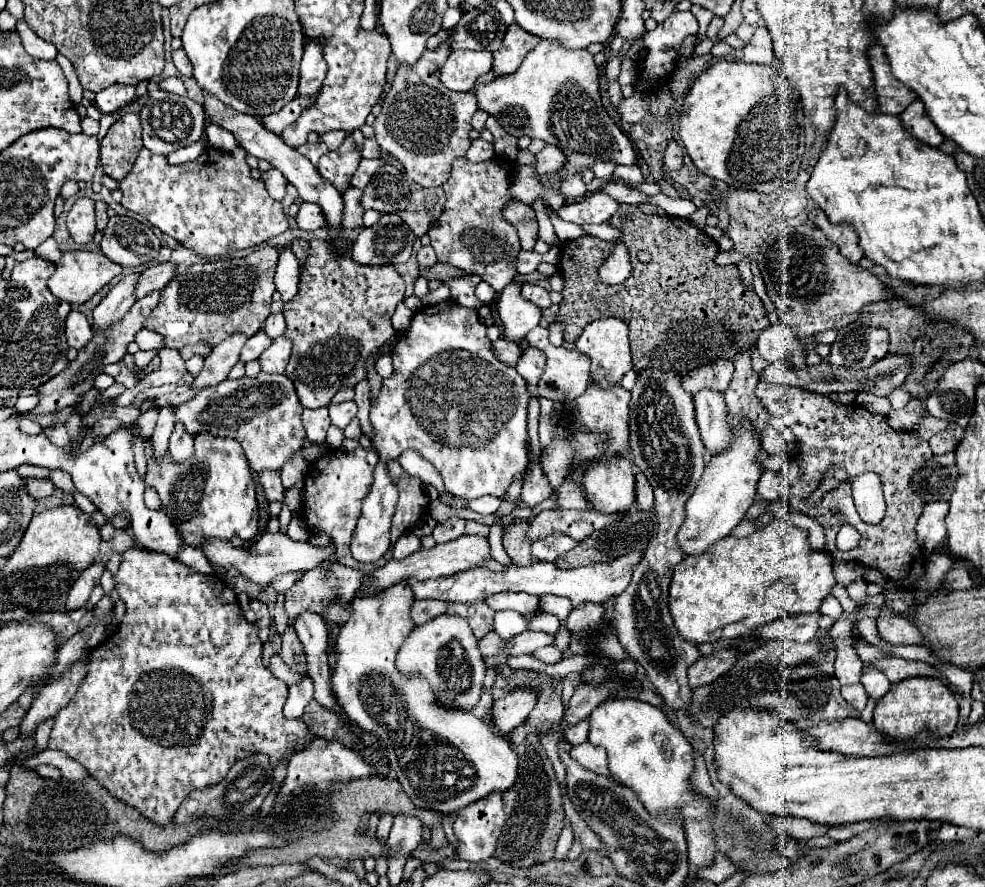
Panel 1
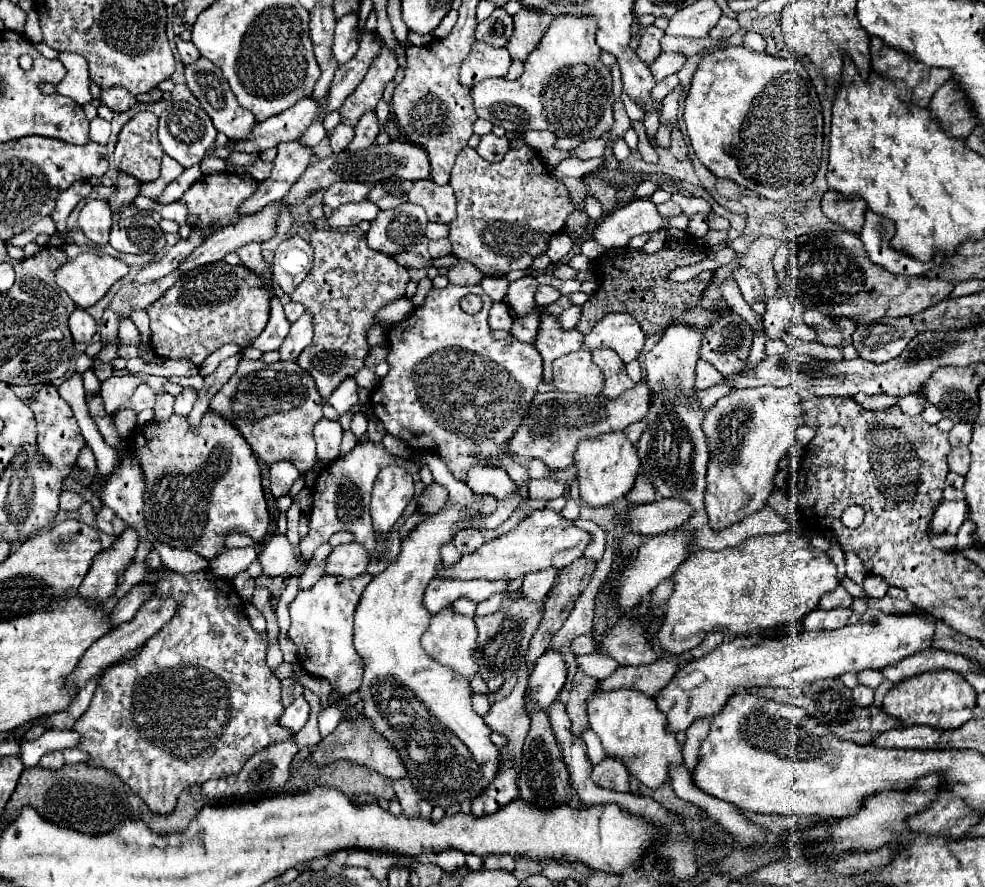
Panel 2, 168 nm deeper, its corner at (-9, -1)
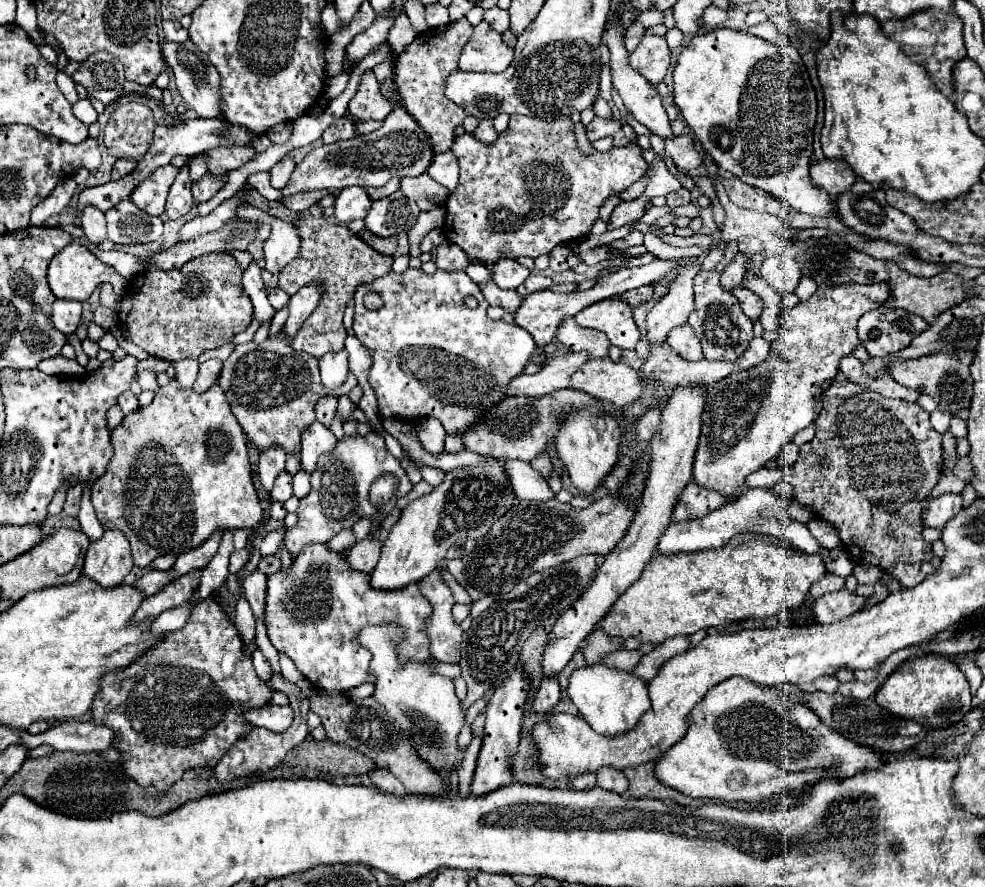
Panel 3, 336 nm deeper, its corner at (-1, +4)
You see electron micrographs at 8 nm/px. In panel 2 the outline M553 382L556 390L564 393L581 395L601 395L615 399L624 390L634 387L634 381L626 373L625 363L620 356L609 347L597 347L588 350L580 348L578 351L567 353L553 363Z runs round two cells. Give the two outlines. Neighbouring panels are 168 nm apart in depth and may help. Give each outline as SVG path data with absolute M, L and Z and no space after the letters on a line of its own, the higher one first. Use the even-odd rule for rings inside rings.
M609 347L591 349L592 359L600 367L604 378L603 396L615 399L624 390L634 387L634 381L626 373L625 363L620 356Z
M580 348L553 363L556 390L581 395L603 394L605 378L592 359L591 350Z

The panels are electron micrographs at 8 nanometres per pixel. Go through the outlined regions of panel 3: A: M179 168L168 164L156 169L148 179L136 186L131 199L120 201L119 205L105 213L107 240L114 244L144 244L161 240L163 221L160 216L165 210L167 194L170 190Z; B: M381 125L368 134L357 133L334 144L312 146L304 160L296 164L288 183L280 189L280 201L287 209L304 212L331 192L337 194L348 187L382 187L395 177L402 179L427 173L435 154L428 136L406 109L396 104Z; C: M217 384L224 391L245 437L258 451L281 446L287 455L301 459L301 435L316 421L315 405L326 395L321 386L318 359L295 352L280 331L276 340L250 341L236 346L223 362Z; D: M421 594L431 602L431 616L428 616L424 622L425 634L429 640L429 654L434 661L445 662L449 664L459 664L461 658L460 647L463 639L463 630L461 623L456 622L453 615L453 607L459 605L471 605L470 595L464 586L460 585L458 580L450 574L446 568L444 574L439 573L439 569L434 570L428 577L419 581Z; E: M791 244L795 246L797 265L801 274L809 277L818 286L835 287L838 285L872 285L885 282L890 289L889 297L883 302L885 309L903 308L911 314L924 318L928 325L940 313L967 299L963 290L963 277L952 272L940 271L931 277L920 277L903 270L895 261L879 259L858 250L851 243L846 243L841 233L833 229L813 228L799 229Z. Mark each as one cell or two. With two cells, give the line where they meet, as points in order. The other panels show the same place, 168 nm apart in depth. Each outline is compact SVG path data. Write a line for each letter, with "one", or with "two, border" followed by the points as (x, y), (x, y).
A: two, border (131, 198), (146, 213), (159, 217)
B: two, border (331, 191), (326, 188), (316, 188), (288, 196), (282, 201)
C: one
D: two, border (441, 575), (449, 589), (456, 603)
E: one

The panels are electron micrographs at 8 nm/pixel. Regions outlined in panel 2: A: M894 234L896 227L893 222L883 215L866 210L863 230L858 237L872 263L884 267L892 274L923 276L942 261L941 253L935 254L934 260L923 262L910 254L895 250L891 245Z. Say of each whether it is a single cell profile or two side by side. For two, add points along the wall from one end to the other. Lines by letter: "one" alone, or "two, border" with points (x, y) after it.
A: one

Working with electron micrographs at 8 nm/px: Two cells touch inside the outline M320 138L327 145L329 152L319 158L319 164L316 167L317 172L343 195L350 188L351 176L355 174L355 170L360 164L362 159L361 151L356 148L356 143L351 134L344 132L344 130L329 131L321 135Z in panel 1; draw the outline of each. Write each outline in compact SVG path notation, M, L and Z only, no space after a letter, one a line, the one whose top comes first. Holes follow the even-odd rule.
M334 130L326 132L320 138L325 142L329 151L335 151L347 139L347 135L349 135L348 132L344 132L344 130Z
M349 134L343 144L339 146L338 150L329 151L319 158L319 164L317 164L316 168L321 177L323 177L326 182L330 182L334 188L343 195L343 193L350 188L351 176L355 174L355 170L357 170L361 159L361 151L356 148L356 143L351 134Z

